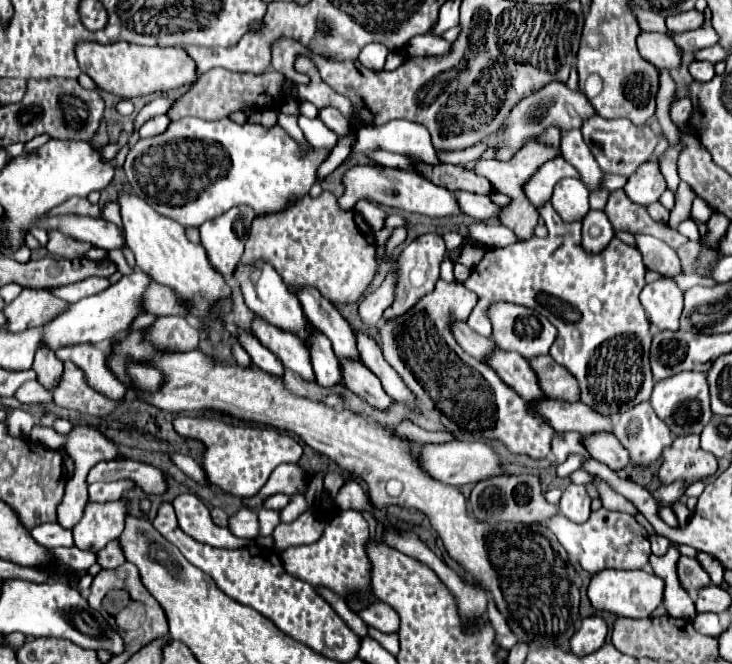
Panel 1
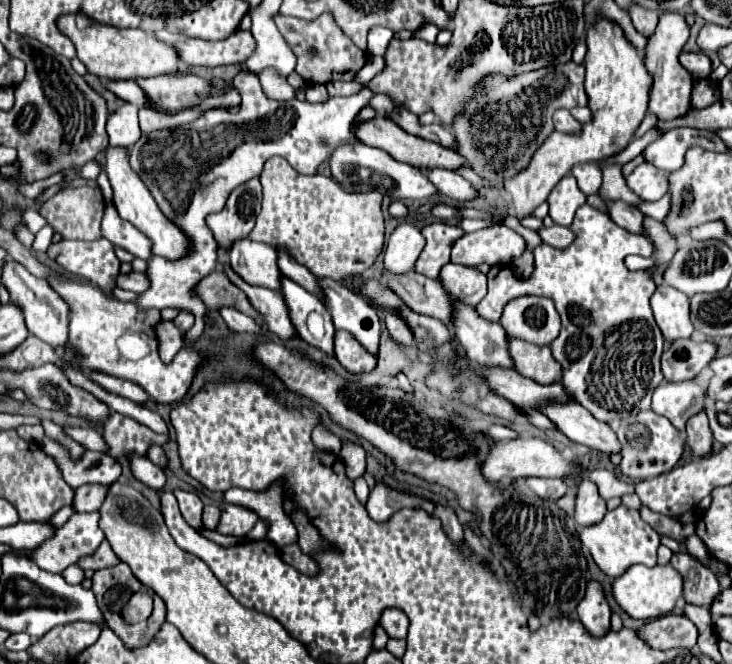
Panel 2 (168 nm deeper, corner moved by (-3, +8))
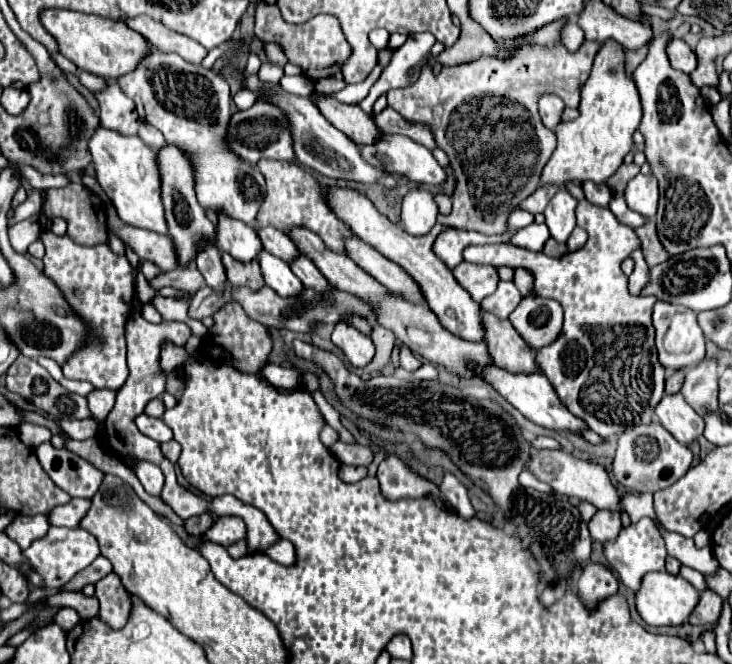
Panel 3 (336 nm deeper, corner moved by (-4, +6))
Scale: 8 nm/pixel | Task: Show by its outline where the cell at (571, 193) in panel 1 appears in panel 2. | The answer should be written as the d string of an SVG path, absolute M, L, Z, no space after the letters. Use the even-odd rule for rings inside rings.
M572 174L564 176L550 192L548 204L550 204L550 216L554 224L570 226L574 220L574 214L580 206L584 206L586 194L578 188L576 178Z

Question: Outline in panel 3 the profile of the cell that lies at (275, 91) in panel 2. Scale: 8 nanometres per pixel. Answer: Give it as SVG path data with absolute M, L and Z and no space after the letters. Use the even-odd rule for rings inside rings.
M263 62L261 68L259 68L259 78L263 82L279 82L283 76L283 68L277 66L277 64L271 64L271 62Z

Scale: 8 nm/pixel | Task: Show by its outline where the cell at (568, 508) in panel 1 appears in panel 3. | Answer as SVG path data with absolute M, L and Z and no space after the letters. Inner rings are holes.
M599 510L589 522L589 532L599 542L613 542L621 532L621 516L617 512Z

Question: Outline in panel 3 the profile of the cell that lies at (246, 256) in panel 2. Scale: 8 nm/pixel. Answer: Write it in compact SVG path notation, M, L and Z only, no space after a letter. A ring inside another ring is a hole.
M217 214L217 238L215 244L219 250L229 252L233 258L241 262L257 260L261 246L261 240L257 238L257 232L249 224L237 222L235 218L229 218L227 214Z

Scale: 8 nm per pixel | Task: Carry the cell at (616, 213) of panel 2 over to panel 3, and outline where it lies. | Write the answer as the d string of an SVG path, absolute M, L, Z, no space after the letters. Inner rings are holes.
M585 180L585 182L581 182L581 188L583 188L585 198L589 202L593 202L597 206L603 206L603 208L607 208L609 206L609 200L613 198L611 196L611 190L607 188L607 184L595 184L591 180Z

